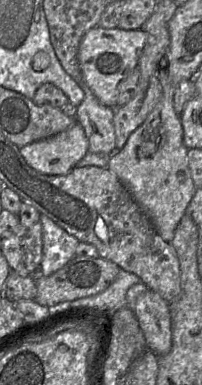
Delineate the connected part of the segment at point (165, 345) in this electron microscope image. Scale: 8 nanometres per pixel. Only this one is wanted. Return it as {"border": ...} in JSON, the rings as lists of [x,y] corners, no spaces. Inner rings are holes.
{"border":[[[148,289],[137,299],[133,311],[143,331],[147,349],[157,356],[168,354],[172,348],[170,303]]]}

